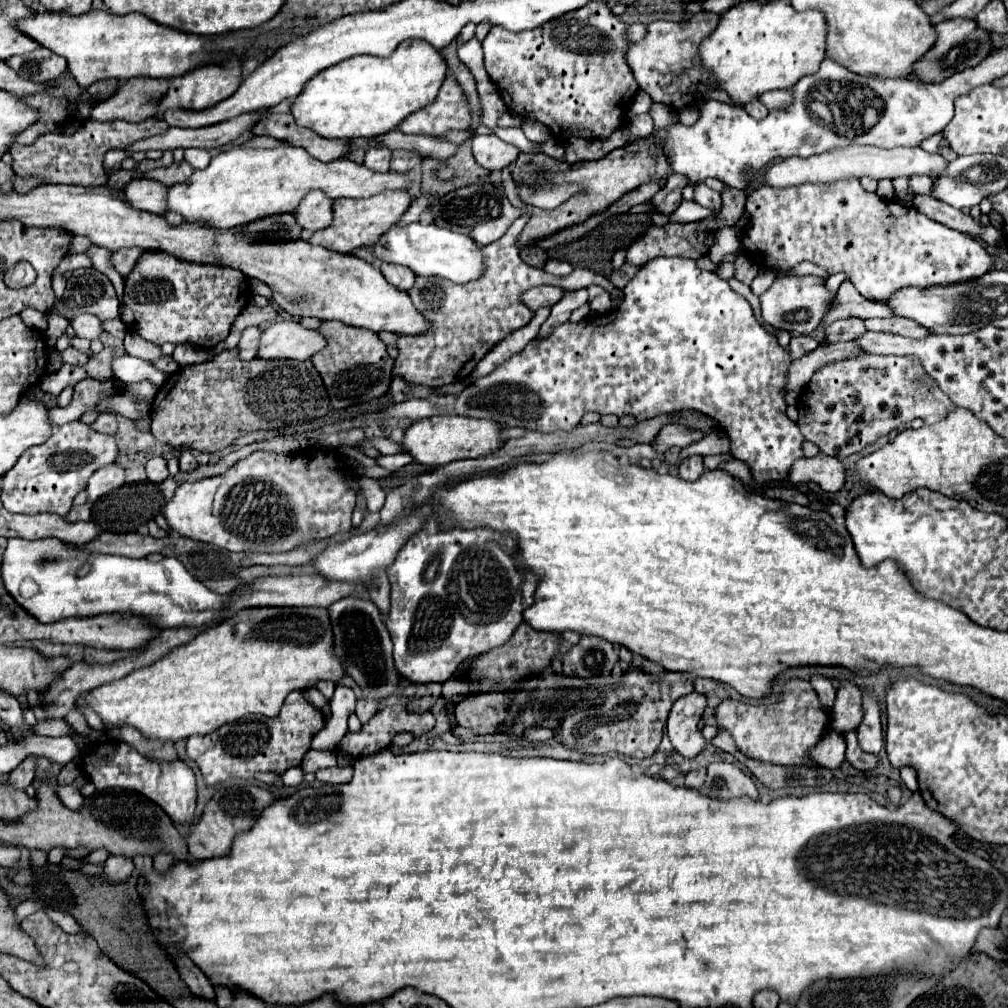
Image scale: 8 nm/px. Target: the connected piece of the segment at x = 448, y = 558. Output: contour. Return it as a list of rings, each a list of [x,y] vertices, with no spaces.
[[[425,520],[425,528],[421,528],[421,536],[409,538],[409,544],[405,544],[405,548],[401,548],[397,560],[393,560],[393,568],[389,568],[389,572],[387,572],[387,578],[391,582],[391,606],[389,606],[385,624],[387,624],[387,630],[391,632],[391,640],[395,644],[395,650],[393,650],[395,666],[403,678],[407,678],[415,684],[445,682],[455,674],[457,666],[465,658],[475,658],[493,648],[499,648],[501,644],[505,644],[509,640],[509,636],[513,636],[517,626],[523,622],[523,610],[529,608],[529,604],[533,604],[533,590],[537,588],[537,574],[529,572],[527,568],[517,568],[517,564],[513,560],[513,548],[517,548],[517,540],[513,540],[513,536],[497,536],[497,532],[489,532],[489,528],[475,528],[473,532],[465,532],[461,528],[453,528],[453,532],[437,532],[437,524],[433,524],[433,520]]]

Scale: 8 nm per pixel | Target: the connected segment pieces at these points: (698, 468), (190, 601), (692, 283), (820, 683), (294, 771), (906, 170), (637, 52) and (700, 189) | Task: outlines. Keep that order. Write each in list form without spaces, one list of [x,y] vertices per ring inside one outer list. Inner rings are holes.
[[[691,456],[679,466],[679,476],[683,480],[697,480],[703,472],[705,472],[705,468],[701,462],[701,456]]]
[[[11,538],[9,544],[7,544],[7,550],[5,550],[5,556],[3,556],[3,566],[1,566],[1,570],[3,570],[3,582],[5,582],[7,592],[17,600],[17,604],[21,604],[27,612],[31,612],[31,616],[37,616],[37,620],[41,620],[41,624],[51,624],[51,622],[57,622],[57,620],[63,620],[63,618],[73,618],[73,616],[83,618],[83,616],[99,616],[99,614],[115,614],[115,612],[133,612],[133,614],[141,614],[141,616],[145,614],[145,616],[149,616],[157,628],[179,628],[179,626],[191,626],[191,628],[201,628],[201,630],[205,630],[205,628],[213,626],[217,610],[219,610],[219,608],[227,602],[227,598],[231,596],[231,594],[227,594],[227,596],[219,596],[219,594],[207,590],[201,582],[197,582],[197,580],[195,580],[195,578],[185,570],[185,566],[183,566],[177,558],[165,558],[163,562],[149,562],[147,558],[137,560],[137,558],[111,556],[111,554],[89,554],[89,552],[85,552],[85,550],[75,550],[75,548],[71,548],[69,544],[65,544],[65,542],[57,540],[57,538],[43,538],[43,540]],[[85,564],[91,566],[89,574],[85,574],[85,576],[77,576],[77,570],[79,570],[81,566],[85,566]]]
[[[653,258],[651,262],[647,262],[643,268],[639,268],[639,272],[635,274],[635,278],[625,286],[625,298],[621,302],[621,306],[605,316],[587,316],[581,322],[565,322],[561,326],[557,326],[549,336],[545,336],[545,340],[533,340],[529,342],[519,354],[511,356],[505,364],[497,366],[491,374],[479,378],[475,384],[471,384],[469,388],[465,388],[461,394],[457,396],[437,396],[431,394],[427,400],[407,400],[399,406],[391,406],[379,414],[373,414],[373,418],[411,418],[411,420],[419,420],[419,418],[427,418],[427,416],[441,416],[441,414],[459,414],[459,416],[473,416],[473,418],[489,418],[501,424],[509,424],[509,426],[521,426],[525,430],[537,430],[537,432],[557,432],[557,430],[573,430],[581,418],[587,412],[599,412],[599,414],[615,414],[615,416],[635,416],[637,420],[649,420],[661,414],[671,414],[671,412],[679,412],[679,410],[695,410],[699,414],[705,414],[709,418],[713,418],[715,422],[719,422],[719,426],[725,430],[727,438],[731,440],[731,456],[745,462],[751,470],[751,476],[757,484],[765,484],[765,482],[779,482],[779,480],[787,480],[789,478],[789,470],[793,466],[795,460],[803,458],[803,434],[797,426],[797,422],[789,420],[785,414],[785,392],[787,392],[787,370],[791,366],[791,356],[789,356],[789,348],[779,346],[777,338],[767,332],[763,328],[763,324],[753,316],[753,310],[749,306],[749,302],[733,292],[727,284],[727,280],[719,278],[713,272],[701,270],[697,268],[695,260],[687,260],[687,258]]]
[[[821,676],[813,678],[811,684],[813,684],[813,688],[815,688],[815,692],[817,692],[819,700],[821,700],[821,706],[825,708],[825,712],[831,712],[833,702],[835,702],[835,688],[833,688],[833,684],[827,678],[821,678]]]
[[[289,768],[285,774],[283,774],[283,784],[285,786],[297,786],[303,782],[303,770],[301,768]]]
[[[849,146],[849,148],[839,148],[833,152],[825,152],[821,156],[811,156],[811,158],[791,158],[791,160],[781,160],[773,166],[769,166],[763,176],[761,176],[761,184],[767,186],[777,186],[777,188],[785,188],[785,186],[799,186],[803,182],[835,182],[835,180],[843,180],[843,178],[875,178],[875,180],[883,180],[883,178],[899,178],[899,176],[921,176],[927,174],[933,178],[939,178],[945,170],[947,162],[943,160],[943,156],[939,152],[929,154],[923,148],[891,148],[891,150],[883,150],[883,148],[861,148],[861,146]]]
[[[699,12],[687,24],[675,22],[653,22],[649,24],[649,34],[641,42],[633,42],[625,54],[629,66],[633,68],[639,88],[645,90],[653,102],[667,104],[675,110],[685,110],[687,106],[701,106],[707,100],[707,90],[717,90],[719,84],[701,68],[699,44],[719,24],[719,16],[713,12]],[[697,84],[703,84],[707,90],[699,90]]]
[[[697,182],[695,184],[695,196],[693,200],[705,208],[713,208],[713,210],[719,210],[721,208],[721,194],[707,188],[705,182]]]

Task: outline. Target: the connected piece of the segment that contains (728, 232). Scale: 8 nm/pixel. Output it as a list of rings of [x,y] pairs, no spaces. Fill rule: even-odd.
[[[723,227],[716,231],[716,239],[711,248],[711,262],[721,264],[725,258],[729,258],[737,248],[741,246],[740,233],[736,228]]]

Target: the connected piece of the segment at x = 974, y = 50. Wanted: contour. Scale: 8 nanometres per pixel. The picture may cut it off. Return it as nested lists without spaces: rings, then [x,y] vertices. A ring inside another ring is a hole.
[[[953,18],[953,20],[941,20],[935,24],[937,30],[937,42],[933,50],[929,50],[913,68],[913,78],[923,82],[941,82],[955,72],[963,72],[965,68],[977,66],[981,60],[985,60],[993,48],[993,40],[989,32],[983,32],[983,28],[977,26],[977,20],[973,18]]]

